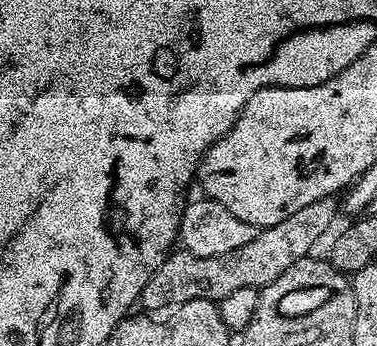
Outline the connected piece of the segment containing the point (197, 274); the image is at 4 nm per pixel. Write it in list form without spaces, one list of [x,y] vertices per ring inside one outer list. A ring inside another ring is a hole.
[[[324,196],[319,202],[311,202],[303,206],[303,210],[295,210],[291,218],[283,218],[283,222],[275,222],[275,226],[263,228],[258,231],[251,242],[239,246],[239,250],[231,250],[231,254],[219,254],[211,258],[196,256],[184,250],[174,250],[169,257],[159,266],[155,274],[143,286],[141,291],[140,307],[146,313],[157,314],[160,308],[172,309],[183,302],[192,300],[212,300],[220,302],[227,298],[227,294],[244,288],[263,289],[283,270],[295,266],[304,256],[314,251],[313,247],[325,236],[325,231],[337,220],[339,200],[337,196]]]

